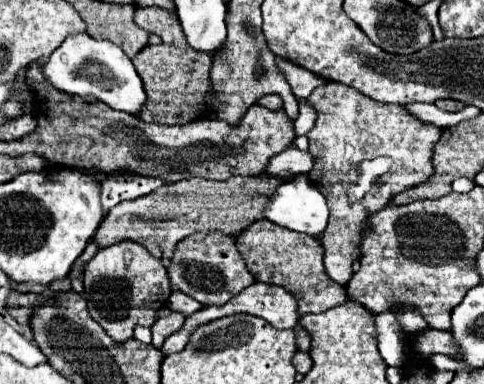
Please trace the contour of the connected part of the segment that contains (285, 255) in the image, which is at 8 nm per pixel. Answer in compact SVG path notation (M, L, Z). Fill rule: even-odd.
M261 218L237 236L237 248L245 256L247 266L251 268L251 272L255 272L259 282L279 284L289 292L297 292L299 314L319 314L347 300L345 288L327 276L323 268L323 246L315 236L283 230L267 218Z

